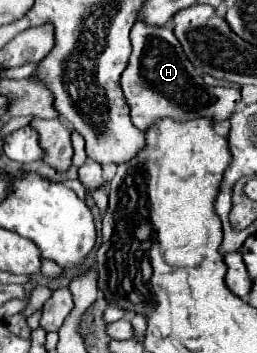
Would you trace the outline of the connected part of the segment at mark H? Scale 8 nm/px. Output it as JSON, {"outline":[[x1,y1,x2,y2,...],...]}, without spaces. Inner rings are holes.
{"outline":[[138,20,130,32,132,54,126,70,122,72,122,90,130,106,130,116,136,128,146,130,164,116,176,120,192,120,210,116,214,122,228,120,240,104,240,88,236,86,206,86,202,76,186,58,178,38,166,26,146,26]]}

